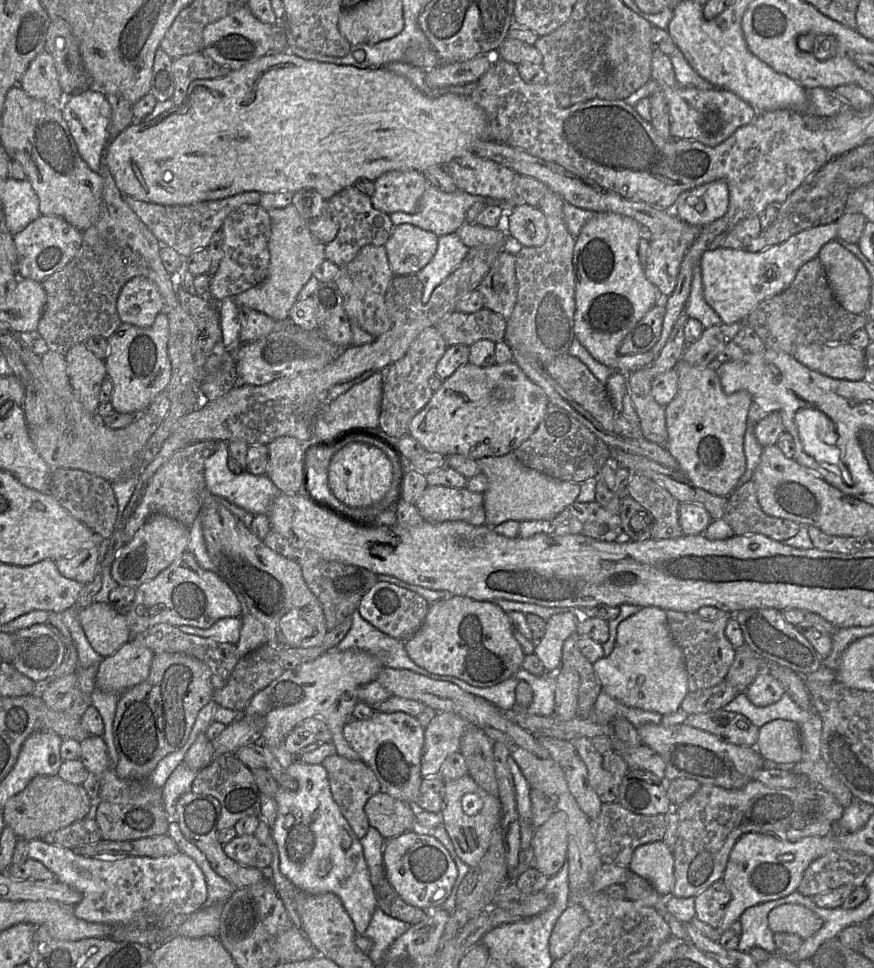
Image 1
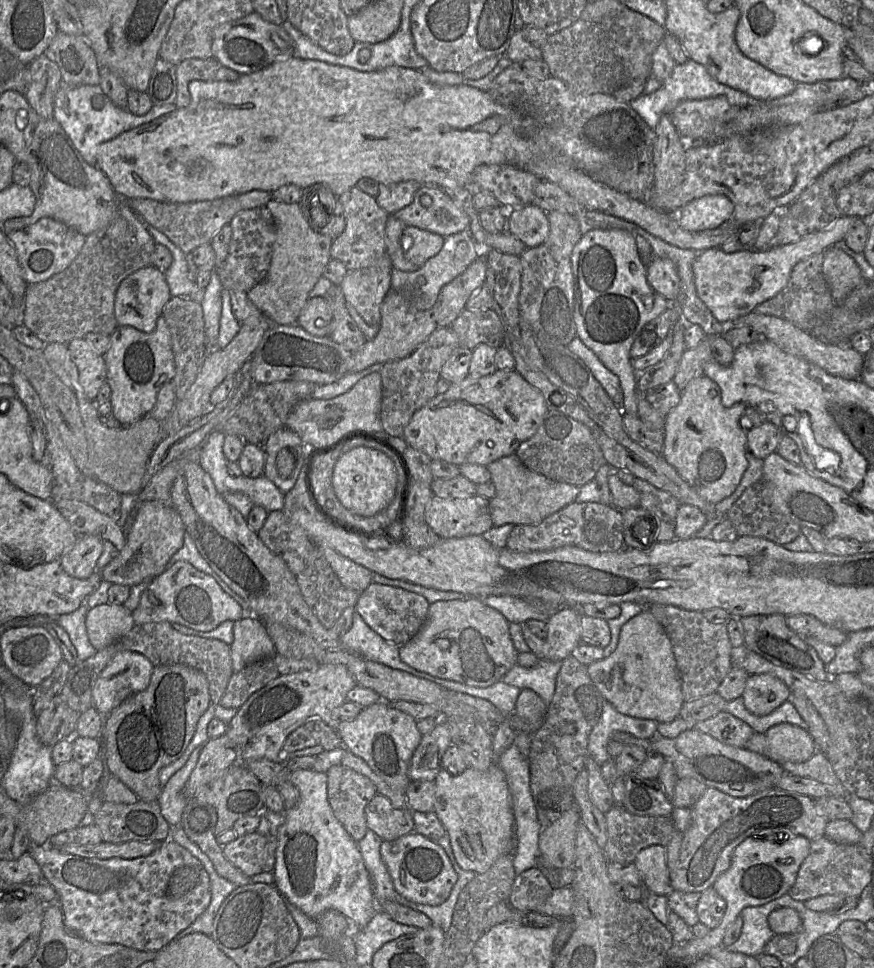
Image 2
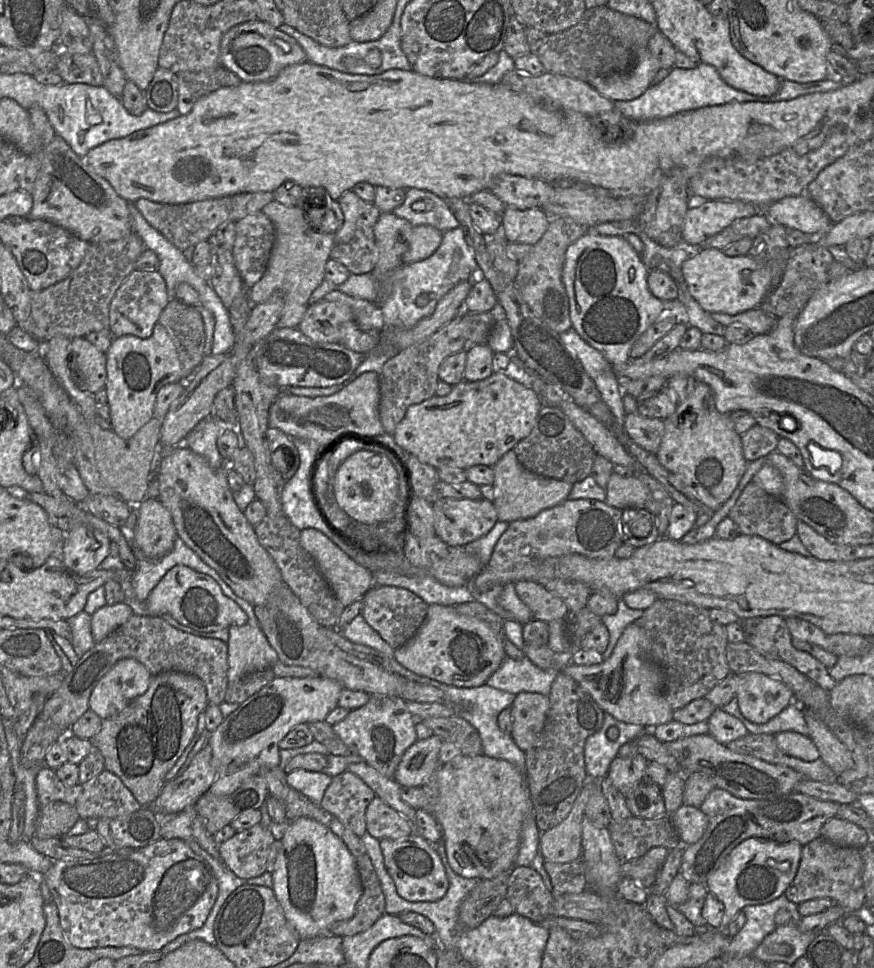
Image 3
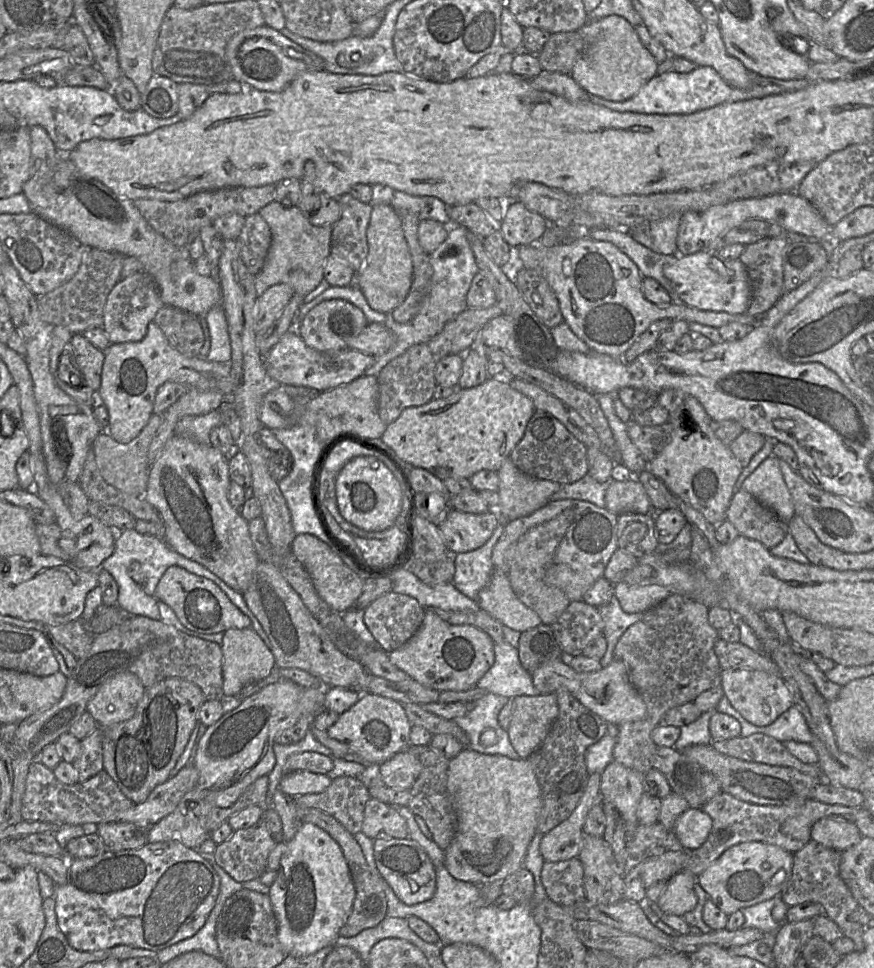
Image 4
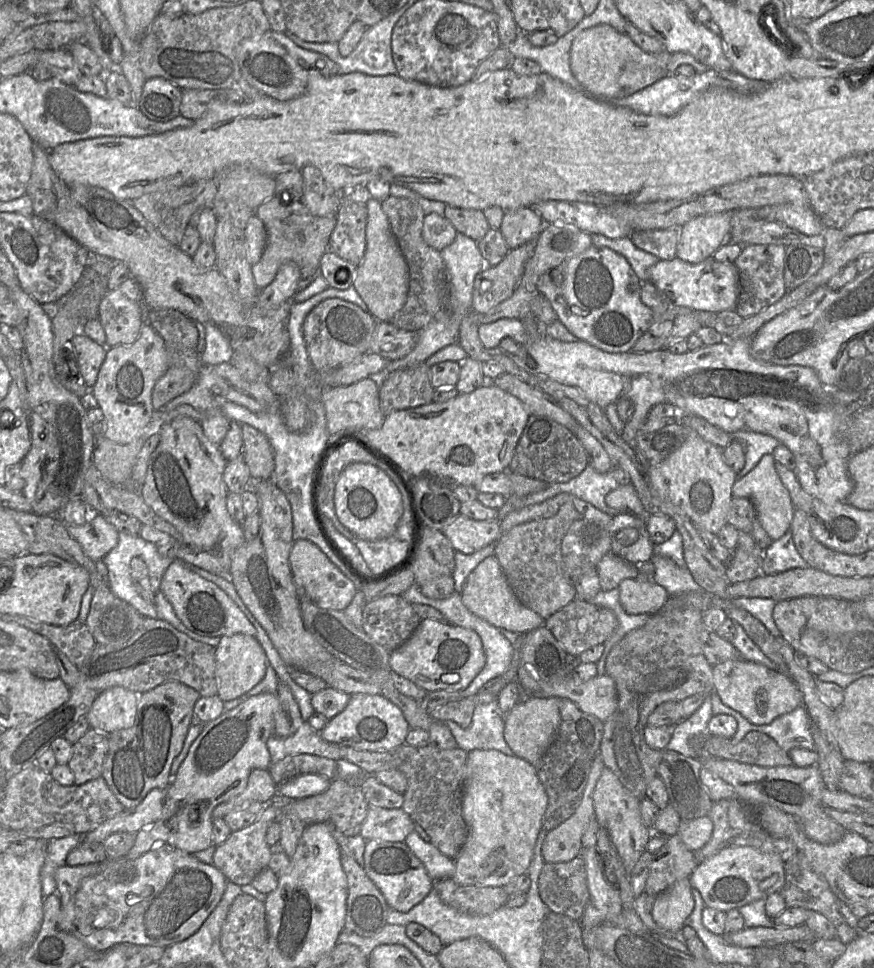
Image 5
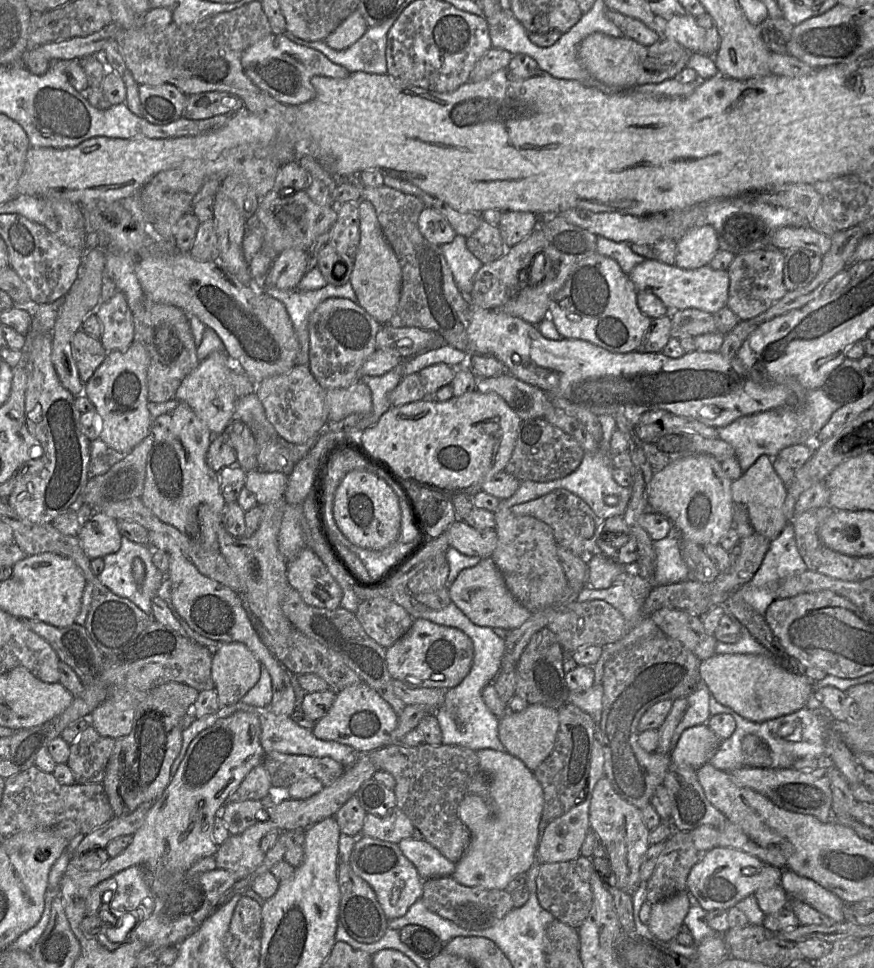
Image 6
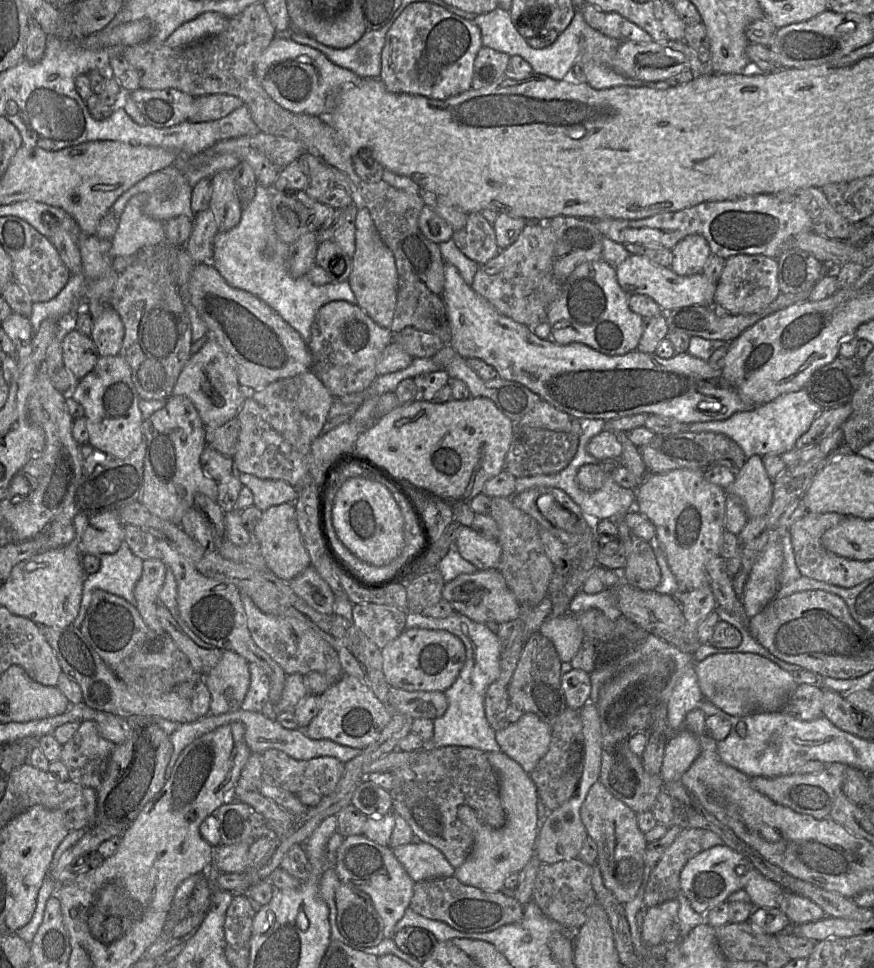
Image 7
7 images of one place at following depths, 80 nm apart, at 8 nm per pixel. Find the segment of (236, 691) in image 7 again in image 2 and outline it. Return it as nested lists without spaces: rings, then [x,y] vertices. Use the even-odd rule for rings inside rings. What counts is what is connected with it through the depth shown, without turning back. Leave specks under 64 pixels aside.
[[[257,617],[241,618],[234,622],[234,640],[230,645],[233,672],[276,654],[274,644],[264,623]]]

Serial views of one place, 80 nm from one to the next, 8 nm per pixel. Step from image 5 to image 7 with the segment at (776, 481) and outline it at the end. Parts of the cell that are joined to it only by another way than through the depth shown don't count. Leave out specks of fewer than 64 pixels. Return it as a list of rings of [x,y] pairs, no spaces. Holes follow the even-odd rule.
[[[761,456],[747,458],[734,482],[725,491],[741,501],[748,519],[765,515],[772,502],[773,480],[766,472]]]

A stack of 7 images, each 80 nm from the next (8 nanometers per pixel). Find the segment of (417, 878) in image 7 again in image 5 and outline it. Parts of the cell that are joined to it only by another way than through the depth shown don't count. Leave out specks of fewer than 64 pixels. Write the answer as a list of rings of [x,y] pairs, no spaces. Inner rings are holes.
[[[414,830],[404,840],[405,844],[423,863],[428,875],[435,881],[452,878],[455,861],[442,854],[430,842],[424,841]]]

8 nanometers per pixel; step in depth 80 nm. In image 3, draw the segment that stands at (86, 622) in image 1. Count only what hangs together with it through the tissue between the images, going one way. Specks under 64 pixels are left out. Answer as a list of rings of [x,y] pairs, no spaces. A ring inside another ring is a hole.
[[[124,602],[105,605],[91,615],[91,632],[95,643],[101,642],[134,615]]]

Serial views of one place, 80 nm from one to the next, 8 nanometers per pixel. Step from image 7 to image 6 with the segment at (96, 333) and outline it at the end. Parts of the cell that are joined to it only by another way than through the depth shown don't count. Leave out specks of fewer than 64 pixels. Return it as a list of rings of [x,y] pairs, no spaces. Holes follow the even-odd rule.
[[[116,290],[94,313],[101,324],[99,340],[107,353],[127,350],[134,341],[134,325],[125,295]]]

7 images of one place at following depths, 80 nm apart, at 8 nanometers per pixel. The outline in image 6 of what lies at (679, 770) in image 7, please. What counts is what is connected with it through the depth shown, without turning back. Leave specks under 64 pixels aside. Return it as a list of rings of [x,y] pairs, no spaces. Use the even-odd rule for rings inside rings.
[[[707,724],[690,727],[681,734],[677,745],[671,750],[671,764],[687,765],[694,769],[698,769],[703,764],[707,763],[715,754],[721,740],[724,739],[718,738]]]

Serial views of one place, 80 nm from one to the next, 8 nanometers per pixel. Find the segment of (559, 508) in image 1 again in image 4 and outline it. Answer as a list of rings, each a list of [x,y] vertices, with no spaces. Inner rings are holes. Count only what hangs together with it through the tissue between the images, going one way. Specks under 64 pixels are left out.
[[[510,458],[496,472],[499,478],[500,497],[496,513],[513,521],[529,516],[550,502],[561,484],[533,478],[522,473]]]

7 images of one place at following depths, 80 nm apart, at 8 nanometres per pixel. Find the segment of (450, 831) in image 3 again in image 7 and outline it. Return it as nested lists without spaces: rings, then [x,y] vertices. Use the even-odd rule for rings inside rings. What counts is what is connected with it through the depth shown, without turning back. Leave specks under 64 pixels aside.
[[[484,752],[496,771],[500,785],[500,800],[505,813],[505,823],[499,829],[485,825],[475,810],[467,805],[458,808],[458,818],[471,829],[474,845],[466,861],[455,870],[454,876],[461,883],[486,892],[501,892],[505,879],[519,873],[536,853],[538,791],[530,775],[521,765],[503,752]]]

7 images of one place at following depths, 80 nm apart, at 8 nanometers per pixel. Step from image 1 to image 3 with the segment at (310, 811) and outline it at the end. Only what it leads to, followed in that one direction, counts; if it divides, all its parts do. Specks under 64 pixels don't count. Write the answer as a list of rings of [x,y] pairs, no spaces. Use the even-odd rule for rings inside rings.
[[[296,769],[286,775],[286,781],[292,789],[302,793],[313,804],[320,806],[332,777],[323,772]],[[306,817],[289,822],[280,842],[281,848],[272,872],[272,889],[283,908],[285,917],[301,939],[330,935],[329,929],[334,923],[353,917],[357,902],[362,895],[362,884],[354,856],[343,840],[327,826]]]

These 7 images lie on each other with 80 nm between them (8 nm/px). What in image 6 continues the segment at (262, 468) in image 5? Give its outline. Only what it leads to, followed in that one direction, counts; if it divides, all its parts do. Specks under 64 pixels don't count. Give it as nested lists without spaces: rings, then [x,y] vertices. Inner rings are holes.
[[[237,418],[227,425],[223,434],[235,450],[237,465],[245,472],[257,471],[257,446],[251,429]]]

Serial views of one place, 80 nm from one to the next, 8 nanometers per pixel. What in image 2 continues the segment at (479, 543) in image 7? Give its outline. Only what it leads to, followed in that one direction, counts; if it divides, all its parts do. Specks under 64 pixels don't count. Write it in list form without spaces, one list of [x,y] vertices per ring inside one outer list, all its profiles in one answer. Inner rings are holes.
[[[480,495],[467,498],[432,496],[424,521],[441,539],[482,536],[493,527],[489,500]]]

